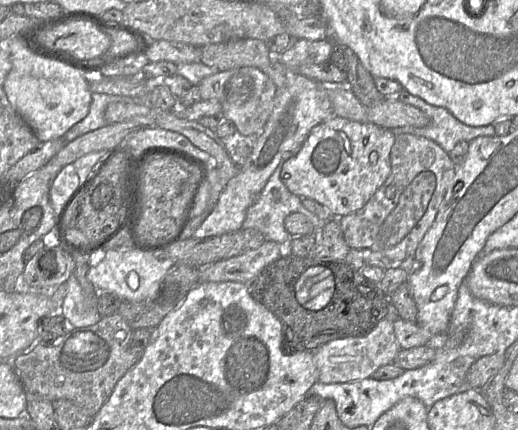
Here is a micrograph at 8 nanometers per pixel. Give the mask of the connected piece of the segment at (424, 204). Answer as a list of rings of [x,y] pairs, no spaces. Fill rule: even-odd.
[[[399,133],[396,136],[396,141],[391,151],[391,173],[389,174],[386,181],[383,185],[375,192],[375,194],[370,198],[370,200],[359,210],[343,216],[343,217],[332,217],[330,220],[338,219],[339,224],[344,235],[345,241],[350,248],[355,249],[370,249],[375,252],[379,252],[382,255],[388,257],[389,259],[396,261],[396,262],[403,262],[405,259],[409,257],[414,257],[414,254],[417,250],[417,247],[423,237],[425,236],[426,232],[434,223],[438,210],[441,206],[443,198],[446,194],[446,191],[456,173],[457,167],[452,162],[450,155],[446,152],[438,143],[433,140],[416,136],[414,134],[409,133]]]

